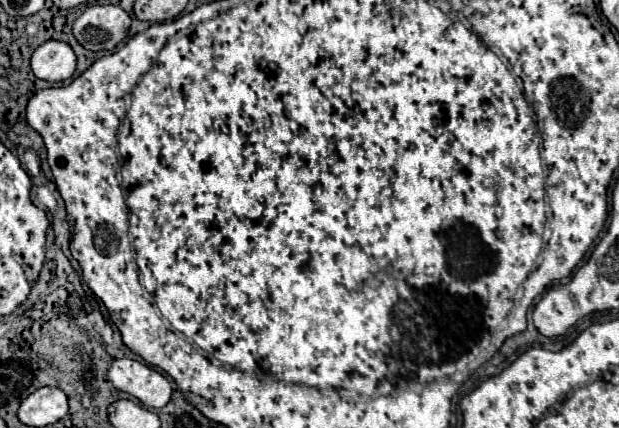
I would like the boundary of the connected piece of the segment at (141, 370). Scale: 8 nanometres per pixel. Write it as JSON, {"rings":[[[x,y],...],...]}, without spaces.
{"rings":[[[115,359],[109,367],[107,377],[117,389],[137,397],[149,409],[165,407],[171,399],[171,383],[147,363],[133,359]]]}

